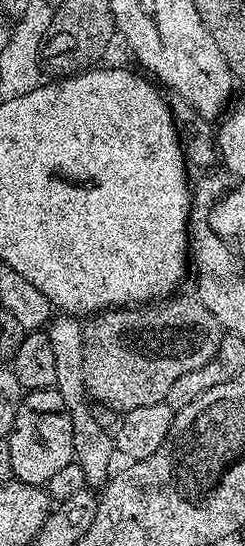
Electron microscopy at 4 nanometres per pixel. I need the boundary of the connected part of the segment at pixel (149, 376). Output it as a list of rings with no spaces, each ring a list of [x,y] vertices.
[[[183,294],[153,303],[101,311],[84,326],[85,381],[87,394],[95,403],[120,413],[141,409],[141,405],[157,405],[166,400],[177,377],[182,377],[193,369],[201,369],[201,365],[205,365],[218,353],[225,334],[222,325],[198,297]]]

